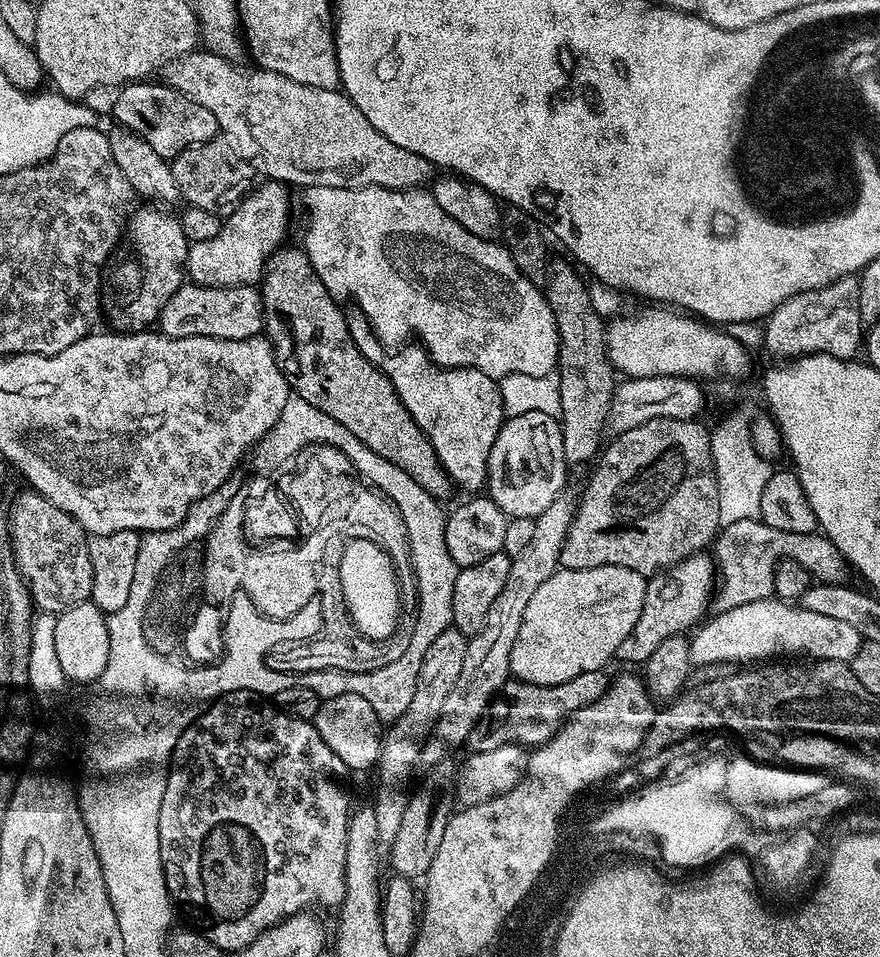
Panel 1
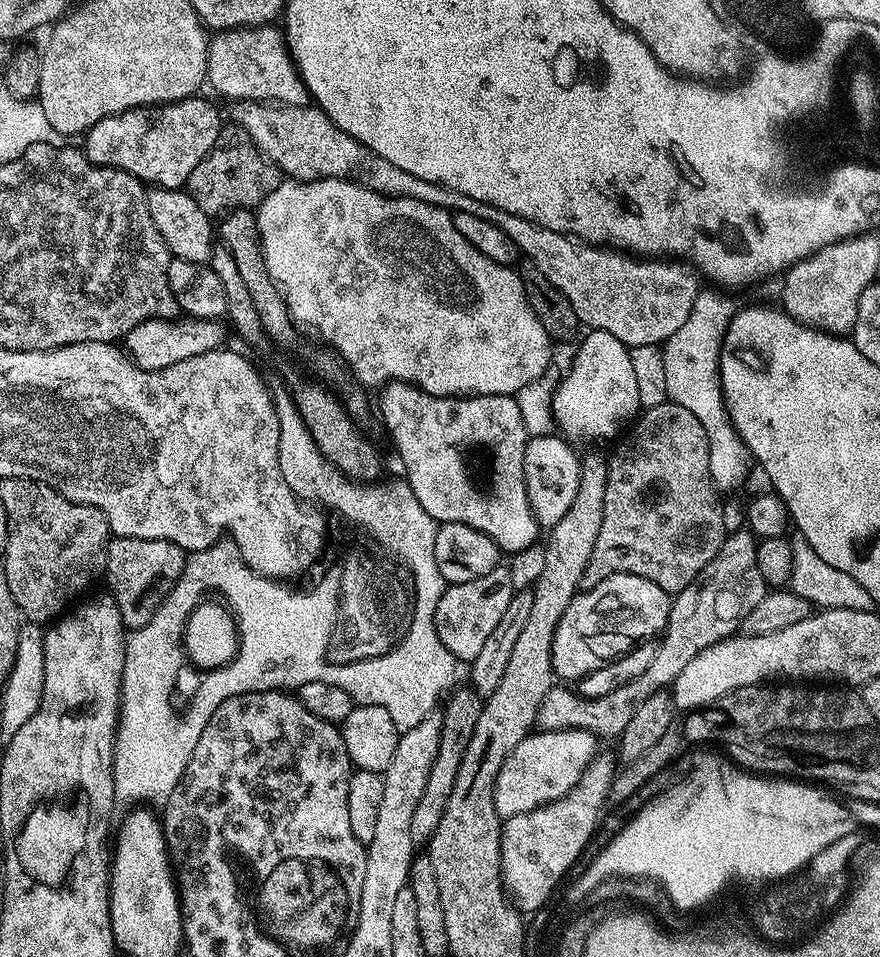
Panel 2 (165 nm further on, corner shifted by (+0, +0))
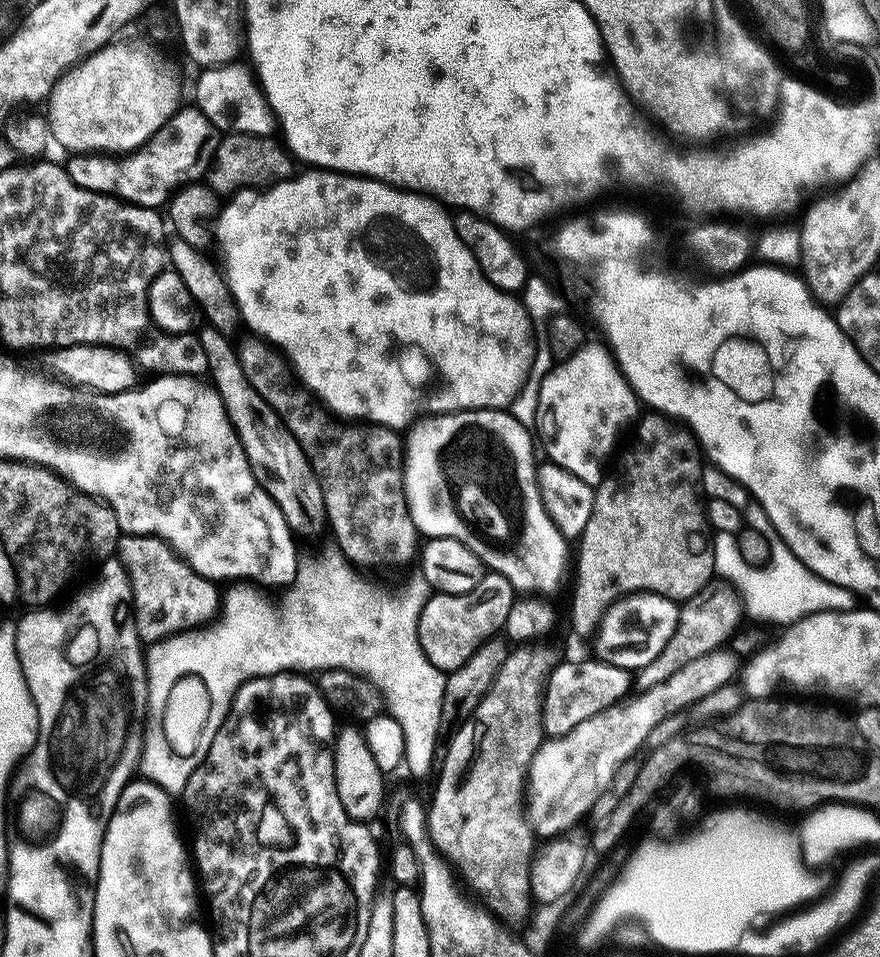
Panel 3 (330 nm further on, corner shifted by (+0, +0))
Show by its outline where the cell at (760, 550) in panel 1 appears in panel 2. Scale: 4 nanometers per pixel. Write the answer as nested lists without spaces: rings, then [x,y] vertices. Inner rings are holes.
[[[747,530],[729,531],[724,537],[722,546],[708,565],[686,586],[686,590],[675,593],[670,618],[666,622],[662,635],[656,644],[654,658],[638,678],[626,682],[626,686],[618,686],[618,690],[610,694],[602,694],[602,698],[586,698],[579,691],[568,686],[554,686],[546,694],[542,706],[536,715],[536,728],[541,732],[577,728],[586,730],[597,738],[612,736],[619,738],[622,730],[634,718],[638,706],[650,698],[650,694],[663,692],[686,670],[691,660],[698,658],[702,650],[728,639],[743,625],[746,614],[762,602],[766,586],[762,582],[762,574],[758,574],[756,558],[757,537]]]

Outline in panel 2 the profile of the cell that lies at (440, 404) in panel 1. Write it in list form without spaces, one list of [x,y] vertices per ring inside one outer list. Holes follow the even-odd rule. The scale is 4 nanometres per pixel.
[[[389,382],[379,389],[380,392],[380,416],[384,419],[384,428],[388,431],[388,436],[392,439],[392,444],[396,447],[396,452],[400,455],[400,460],[404,463],[404,472],[410,490],[414,490],[414,498],[440,524],[465,524],[482,534],[486,534],[498,545],[501,553],[511,554],[521,552],[526,546],[537,543],[538,536],[538,516],[534,511],[534,506],[529,502],[526,494],[526,484],[524,482],[524,471],[522,462],[524,461],[524,450],[529,442],[529,434],[524,428],[522,414],[518,410],[518,402],[515,396],[431,396],[413,384],[401,384],[399,382]]]

